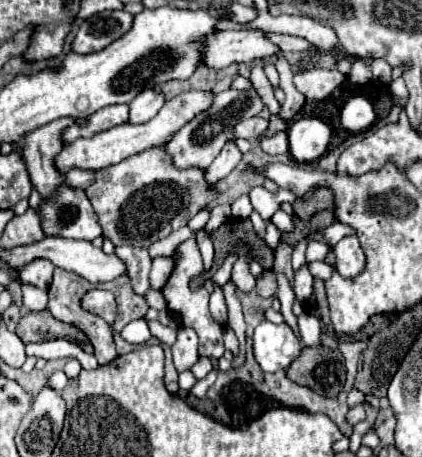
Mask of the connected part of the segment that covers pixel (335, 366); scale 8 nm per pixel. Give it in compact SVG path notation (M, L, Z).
M324 345L304 347L300 357L286 369L286 377L324 397L338 397L346 379L344 357L338 349L332 351Z

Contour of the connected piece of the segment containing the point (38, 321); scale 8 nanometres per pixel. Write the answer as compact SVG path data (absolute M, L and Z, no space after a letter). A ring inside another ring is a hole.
M48 309L40 311L40 313L30 311L30 313L22 315L22 319L18 321L18 327L16 327L16 335L24 343L46 341L46 339L56 339L56 337L70 337L70 339L78 341L84 351L94 353L92 343L88 341L84 331L76 329L76 325L68 325L68 323L54 319L52 313L48 313Z

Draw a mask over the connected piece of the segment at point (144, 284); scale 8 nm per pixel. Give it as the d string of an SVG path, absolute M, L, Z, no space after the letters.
M116 247L116 255L128 265L128 277L132 279L132 287L138 295L146 295L150 289L148 285L148 273L152 259L146 249L136 249L136 247Z

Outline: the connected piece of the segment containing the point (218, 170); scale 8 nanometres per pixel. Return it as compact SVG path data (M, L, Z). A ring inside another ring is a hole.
M230 139L224 149L220 151L220 155L214 159L214 163L206 169L206 181L208 183L218 183L220 179L224 179L242 159L242 153L236 145L236 139Z

